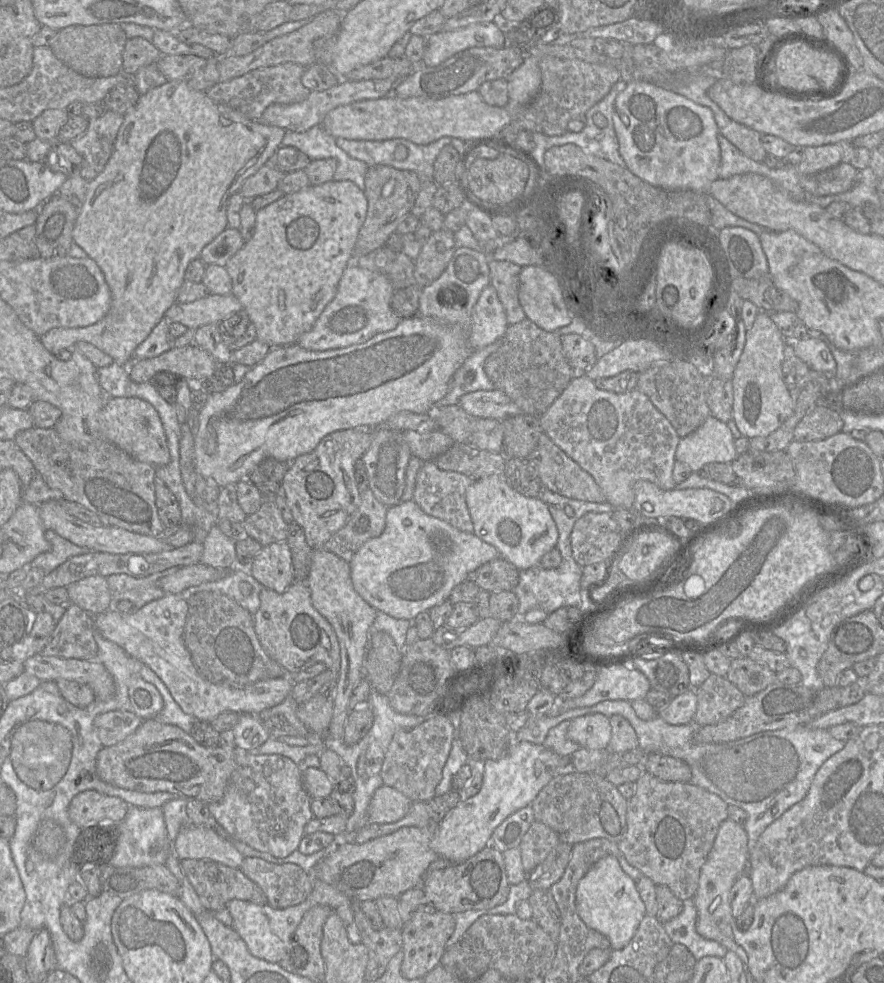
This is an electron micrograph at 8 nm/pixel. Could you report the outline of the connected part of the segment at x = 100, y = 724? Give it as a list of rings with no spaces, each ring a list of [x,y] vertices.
[[[110,711],[98,715],[93,727],[103,747],[110,747],[124,741],[142,722],[131,711]]]

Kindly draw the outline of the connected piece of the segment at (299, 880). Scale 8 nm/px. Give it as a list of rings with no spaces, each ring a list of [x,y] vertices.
[[[247,857],[239,869],[261,888],[268,905],[275,909],[298,905],[312,891],[311,874],[296,864],[275,864]]]

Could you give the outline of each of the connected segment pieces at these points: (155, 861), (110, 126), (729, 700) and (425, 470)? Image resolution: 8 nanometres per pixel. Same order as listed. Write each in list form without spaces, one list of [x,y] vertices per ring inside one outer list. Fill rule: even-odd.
[[[129,807],[129,810],[119,823],[119,839],[116,844],[113,856],[109,864],[114,867],[146,867],[152,865],[164,865],[166,859],[171,853],[171,841],[166,831],[165,820],[161,808],[139,808]]]
[[[106,110],[102,116],[89,120],[83,135],[70,141],[81,156],[79,175],[86,181],[93,180],[105,168],[123,121],[121,114]]]
[[[711,674],[698,688],[697,709],[692,723],[696,728],[717,724],[730,717],[747,698],[726,677]]]
[[[427,461],[417,473],[412,500],[425,513],[444,520],[461,531],[474,533],[473,522],[466,504],[466,490],[474,481],[462,473],[439,469],[435,461]]]

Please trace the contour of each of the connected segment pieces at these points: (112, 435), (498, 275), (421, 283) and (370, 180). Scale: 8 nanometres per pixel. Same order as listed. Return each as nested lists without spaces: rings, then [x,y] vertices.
[[[107,398],[98,414],[102,437],[133,459],[162,467],[170,462],[166,435],[160,417],[153,406],[138,398]]]
[[[490,260],[490,284],[496,289],[501,301],[508,325],[521,322],[526,318],[519,302],[519,275],[522,266],[511,261]]]
[[[441,229],[432,232],[414,261],[416,285],[423,288],[437,280],[447,268],[455,250],[455,233]]]
[[[378,165],[369,167],[364,183],[364,194],[367,198],[368,209],[355,245],[355,258],[367,255],[385,246],[387,239],[397,231],[400,222],[411,213],[423,180],[414,172]]]

